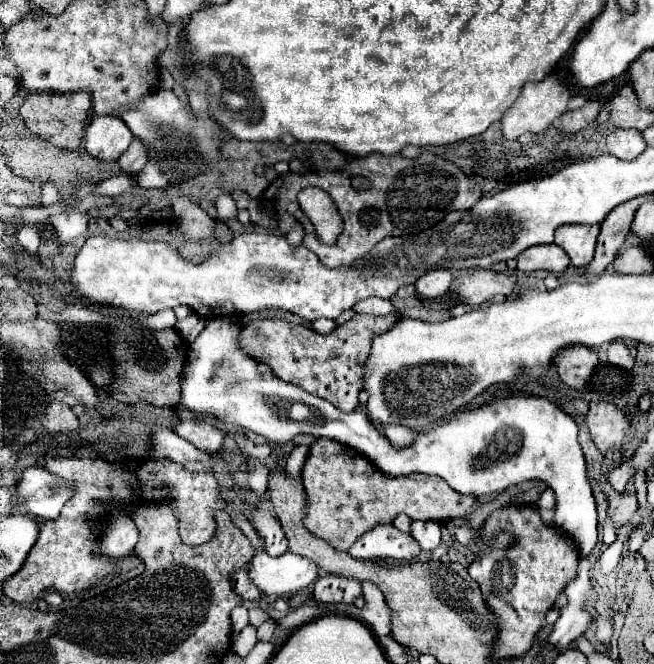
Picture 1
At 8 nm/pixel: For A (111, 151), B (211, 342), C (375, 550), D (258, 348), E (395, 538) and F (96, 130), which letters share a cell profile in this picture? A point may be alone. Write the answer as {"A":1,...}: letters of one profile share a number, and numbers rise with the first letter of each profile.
{"A":1,"B":2,"C":3,"D":4,"E":3,"F":1}

